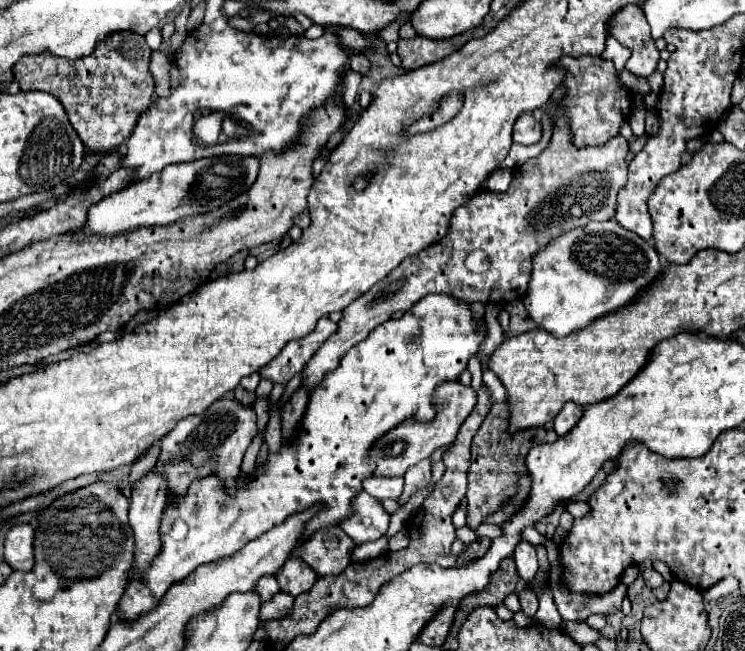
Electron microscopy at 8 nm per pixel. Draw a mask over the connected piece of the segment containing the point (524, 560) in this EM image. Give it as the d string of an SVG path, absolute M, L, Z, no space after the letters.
M521 541L517 545L517 549L515 549L515 563L517 563L519 577L525 579L527 583L531 583L535 573L537 573L537 569L539 569L539 563L537 563L535 547L529 541Z

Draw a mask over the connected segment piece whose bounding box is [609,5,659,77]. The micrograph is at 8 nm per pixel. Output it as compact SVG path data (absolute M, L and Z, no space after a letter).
M627 5L621 9L613 17L609 31L621 45L631 49L627 69L633 75L649 77L657 69L659 49L651 37L649 23L645 23L645 15L641 15L637 5Z

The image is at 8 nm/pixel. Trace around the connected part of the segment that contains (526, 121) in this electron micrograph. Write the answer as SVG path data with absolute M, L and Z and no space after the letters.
M523 113L513 127L513 143L533 145L541 139L541 133L541 123L531 113Z

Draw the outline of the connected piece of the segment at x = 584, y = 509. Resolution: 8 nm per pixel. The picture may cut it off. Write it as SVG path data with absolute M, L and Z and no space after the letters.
M571 501L571 503L567 505L567 511L569 511L575 519L579 519L579 517L585 517L585 515L591 511L591 507L589 507L585 501Z

